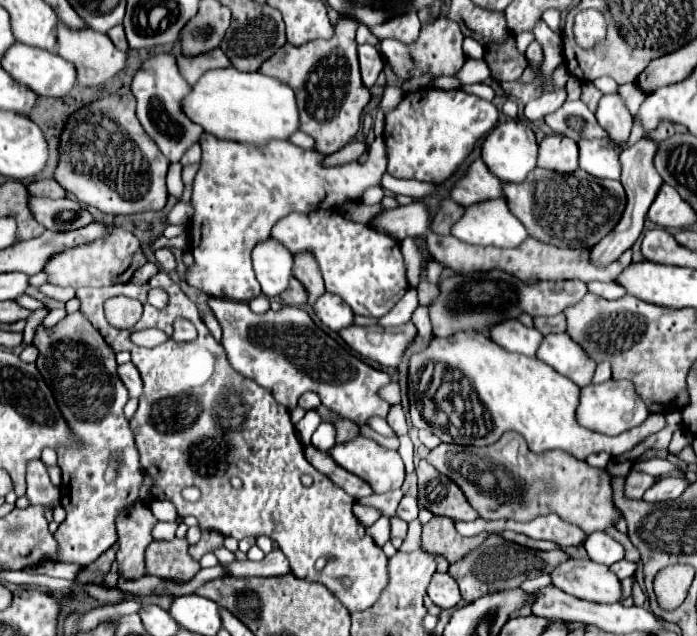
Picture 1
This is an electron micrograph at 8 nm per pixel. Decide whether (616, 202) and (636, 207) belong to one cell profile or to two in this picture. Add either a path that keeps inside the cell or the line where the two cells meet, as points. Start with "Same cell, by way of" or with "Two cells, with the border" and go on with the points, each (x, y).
Two cells, with the border (603, 240), (611, 231), (615, 230), (619, 221), (621, 221), (621, 217), (623, 217), (624, 210), (627, 208), (627, 194), (620, 180)

